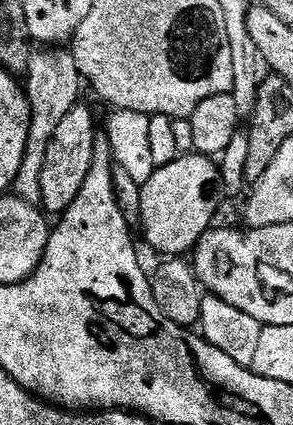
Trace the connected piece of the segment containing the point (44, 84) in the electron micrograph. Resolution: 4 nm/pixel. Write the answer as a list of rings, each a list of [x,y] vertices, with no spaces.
[[[40,50],[30,58],[26,79],[28,79],[26,91],[30,102],[30,134],[26,142],[22,170],[18,170],[16,184],[38,186],[42,182],[42,162],[46,162],[46,150],[50,150],[54,130],[58,130],[64,115],[81,99],[82,77],[71,51]]]

